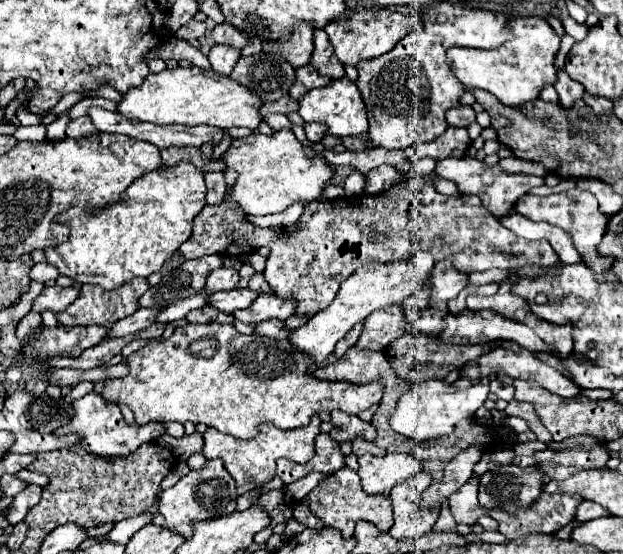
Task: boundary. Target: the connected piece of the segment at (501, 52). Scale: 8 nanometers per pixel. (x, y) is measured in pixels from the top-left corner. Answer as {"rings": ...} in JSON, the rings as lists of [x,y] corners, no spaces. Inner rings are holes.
{"rings":[[[517,18],[509,24],[513,38],[491,50],[475,48],[451,48],[447,50],[447,62],[453,74],[467,86],[481,88],[497,96],[505,106],[521,106],[523,102],[539,98],[541,90],[557,80],[557,68],[553,60],[557,56],[561,38],[543,18]]]}

